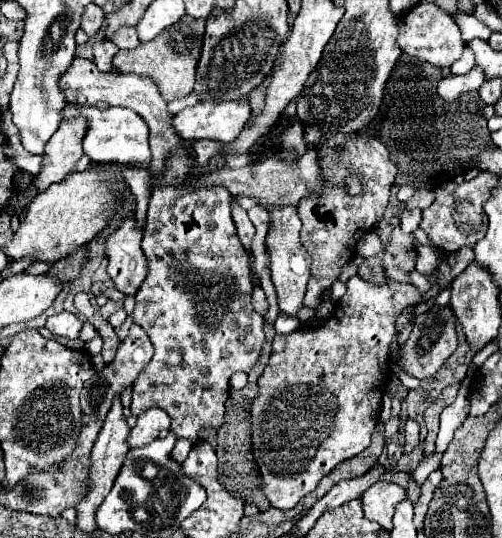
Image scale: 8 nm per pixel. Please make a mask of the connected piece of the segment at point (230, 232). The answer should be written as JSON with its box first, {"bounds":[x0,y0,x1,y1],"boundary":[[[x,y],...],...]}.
{"bounds":[130,177,264,443],"boundary":[[[198,177],[182,185],[152,189],[142,239],[142,251],[148,259],[148,277],[136,291],[134,323],[148,333],[154,345],[154,357],[134,381],[130,405],[130,411],[136,417],[152,407],[164,409],[172,419],[172,433],[178,439],[188,439],[192,443],[200,441],[200,429],[222,427],[226,417],[224,403],[230,395],[230,377],[236,371],[248,373],[258,361],[264,343],[264,317],[256,313],[250,303],[252,277],[248,253],[244,253],[230,217],[232,195],[228,195],[224,187],[202,187],[200,191],[192,191],[190,187],[196,179]]]}

